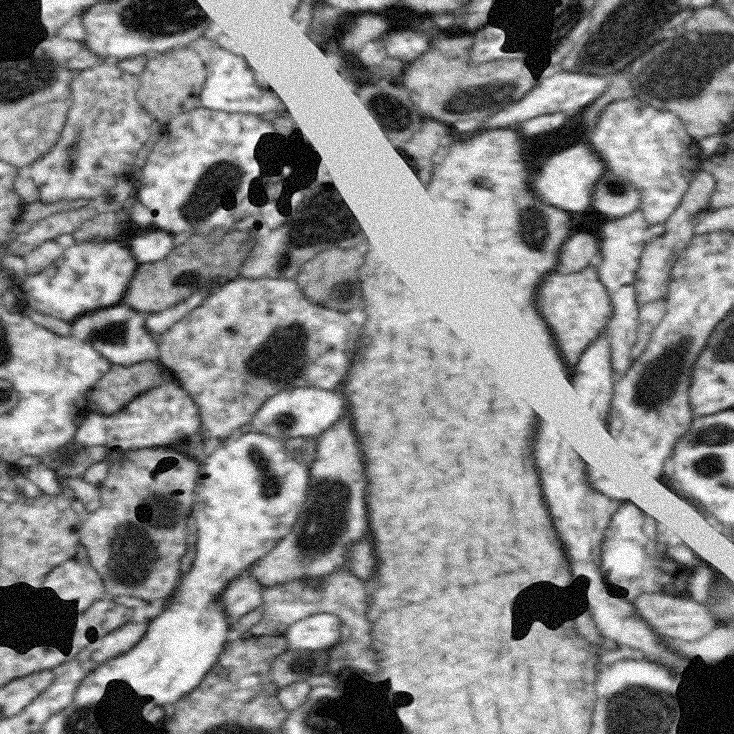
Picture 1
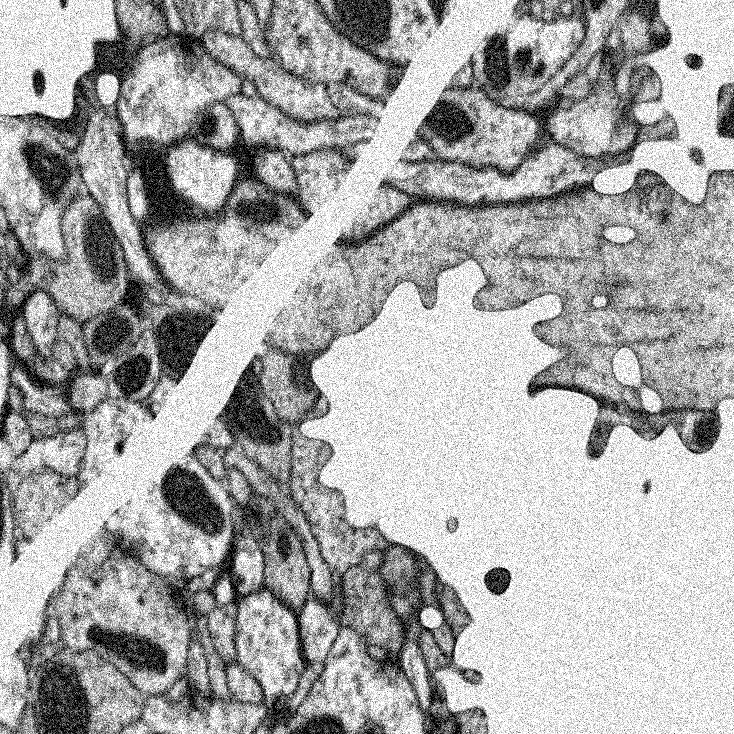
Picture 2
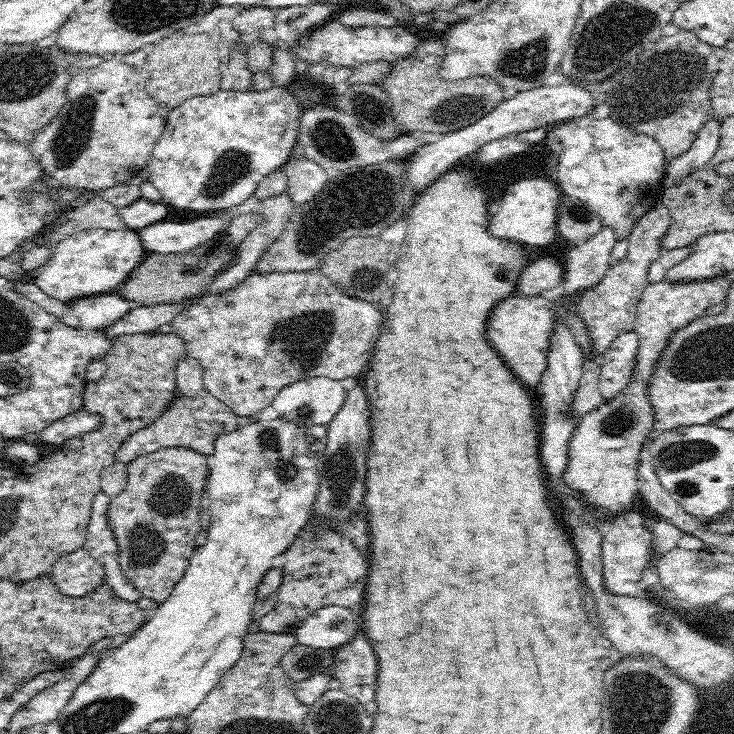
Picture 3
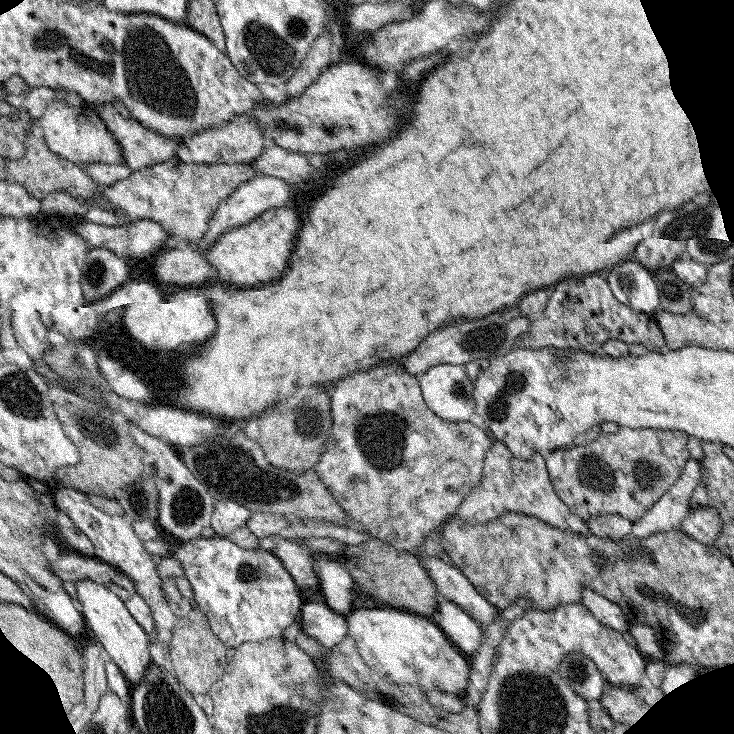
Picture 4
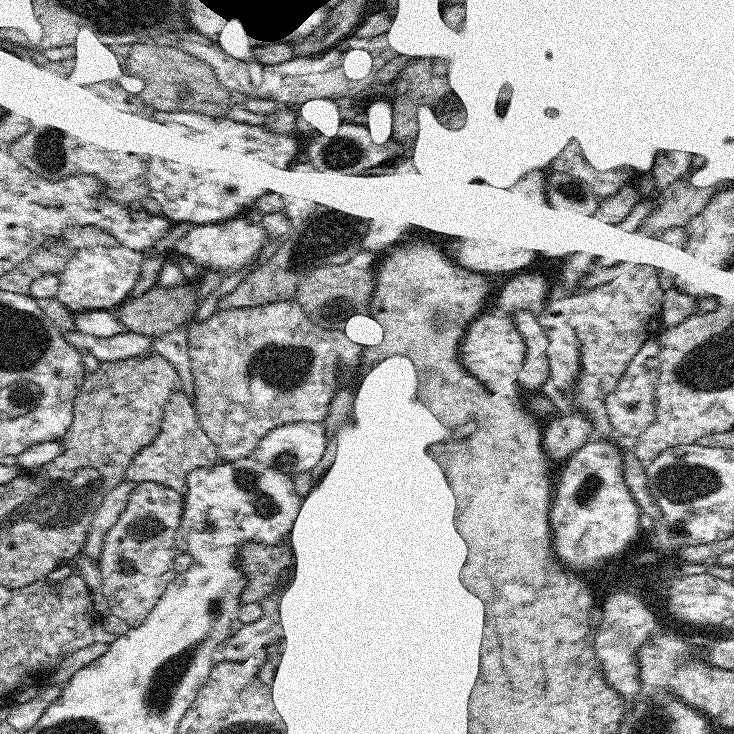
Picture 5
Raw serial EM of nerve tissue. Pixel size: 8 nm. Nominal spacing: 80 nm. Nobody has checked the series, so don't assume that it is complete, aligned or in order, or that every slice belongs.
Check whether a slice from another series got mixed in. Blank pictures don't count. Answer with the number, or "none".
none

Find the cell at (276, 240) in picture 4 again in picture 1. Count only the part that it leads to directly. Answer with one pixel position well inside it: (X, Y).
(575, 307)

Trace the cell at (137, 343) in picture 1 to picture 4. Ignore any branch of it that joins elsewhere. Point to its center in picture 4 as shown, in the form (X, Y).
(464, 631)

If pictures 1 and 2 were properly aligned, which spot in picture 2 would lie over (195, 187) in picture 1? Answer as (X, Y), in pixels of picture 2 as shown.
(189, 518)

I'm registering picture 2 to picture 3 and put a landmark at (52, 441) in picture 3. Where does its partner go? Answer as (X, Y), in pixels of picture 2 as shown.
(430, 707)

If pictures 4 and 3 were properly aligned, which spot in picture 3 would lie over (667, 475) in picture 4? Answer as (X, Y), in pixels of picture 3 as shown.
(132, 563)

